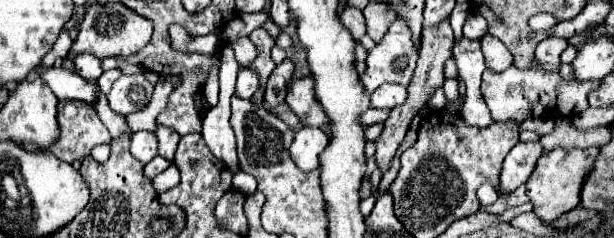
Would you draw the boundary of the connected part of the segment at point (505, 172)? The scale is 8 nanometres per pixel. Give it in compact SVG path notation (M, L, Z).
M532 141L518 143L516 147L512 147L512 151L506 155L504 167L502 167L500 195L506 195L506 193L514 191L518 185L526 183L542 153L544 153L542 147L538 143L532 143Z

